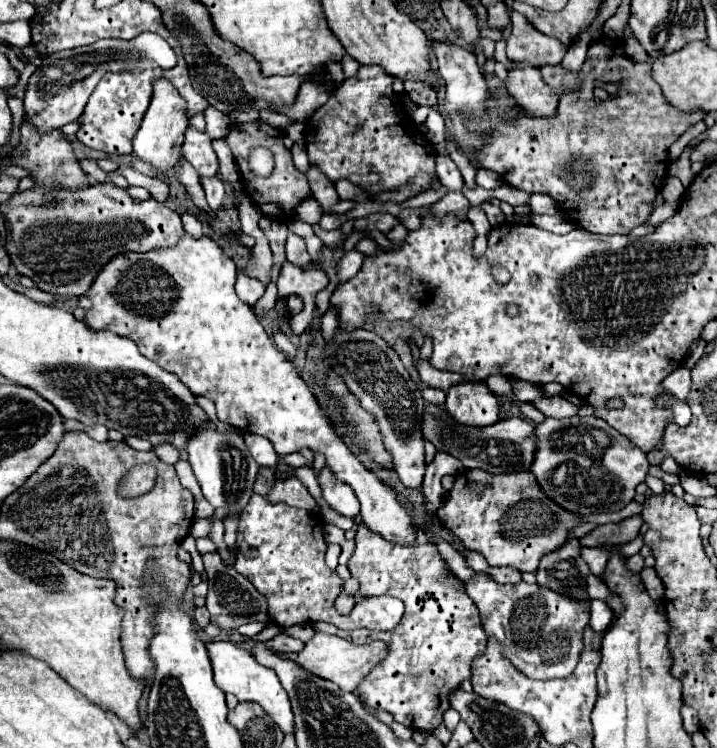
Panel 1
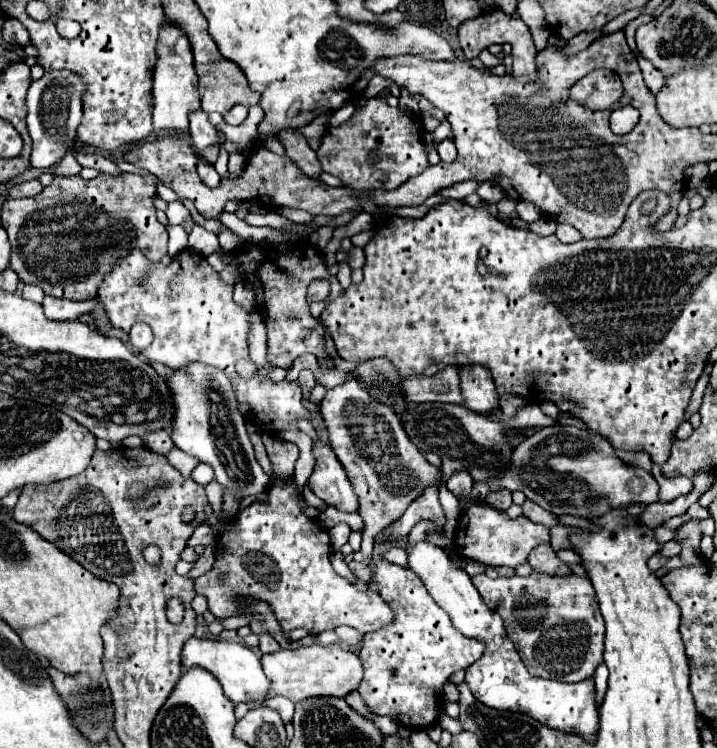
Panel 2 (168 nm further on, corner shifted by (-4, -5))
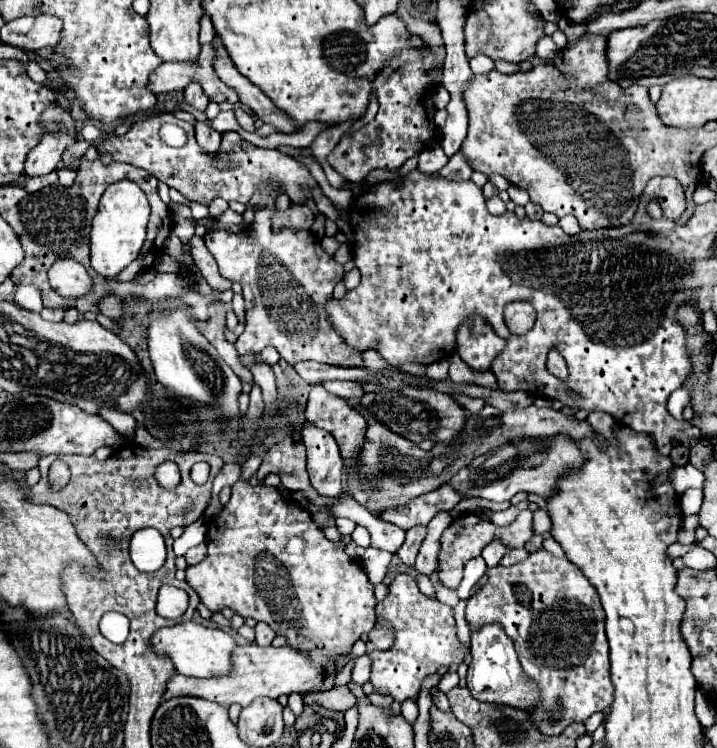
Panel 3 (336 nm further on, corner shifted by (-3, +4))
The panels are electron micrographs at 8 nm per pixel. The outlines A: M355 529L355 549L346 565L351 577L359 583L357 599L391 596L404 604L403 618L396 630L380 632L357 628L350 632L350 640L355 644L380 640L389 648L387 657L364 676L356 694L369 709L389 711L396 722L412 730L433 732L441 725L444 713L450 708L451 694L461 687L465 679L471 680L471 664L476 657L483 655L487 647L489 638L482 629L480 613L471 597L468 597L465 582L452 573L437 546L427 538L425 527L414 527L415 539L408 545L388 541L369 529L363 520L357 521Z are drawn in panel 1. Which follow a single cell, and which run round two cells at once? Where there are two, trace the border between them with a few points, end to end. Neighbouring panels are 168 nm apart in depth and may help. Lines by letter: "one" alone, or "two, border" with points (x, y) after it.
A: one

